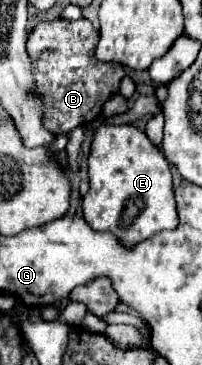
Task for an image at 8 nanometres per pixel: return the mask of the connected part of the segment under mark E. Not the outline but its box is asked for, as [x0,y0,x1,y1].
[82,120,178,246]

